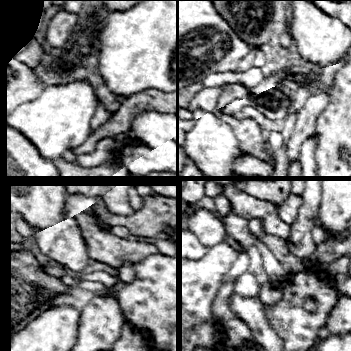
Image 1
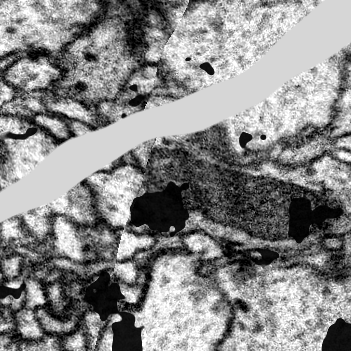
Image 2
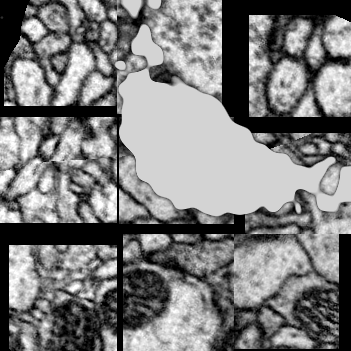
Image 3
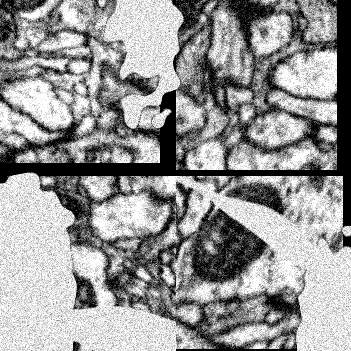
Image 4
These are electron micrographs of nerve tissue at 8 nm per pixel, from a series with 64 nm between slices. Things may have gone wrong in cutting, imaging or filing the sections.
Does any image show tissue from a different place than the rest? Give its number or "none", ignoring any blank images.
2

